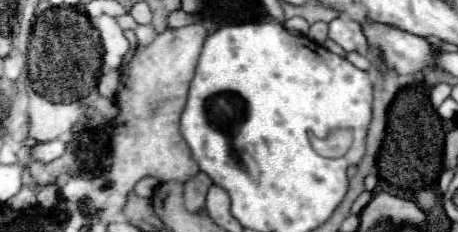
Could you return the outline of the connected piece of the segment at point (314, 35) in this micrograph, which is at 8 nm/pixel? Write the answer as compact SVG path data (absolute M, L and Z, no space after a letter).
M314 23L314 25L310 25L308 37L312 41L318 41L318 45L324 45L324 41L328 37L328 23Z

